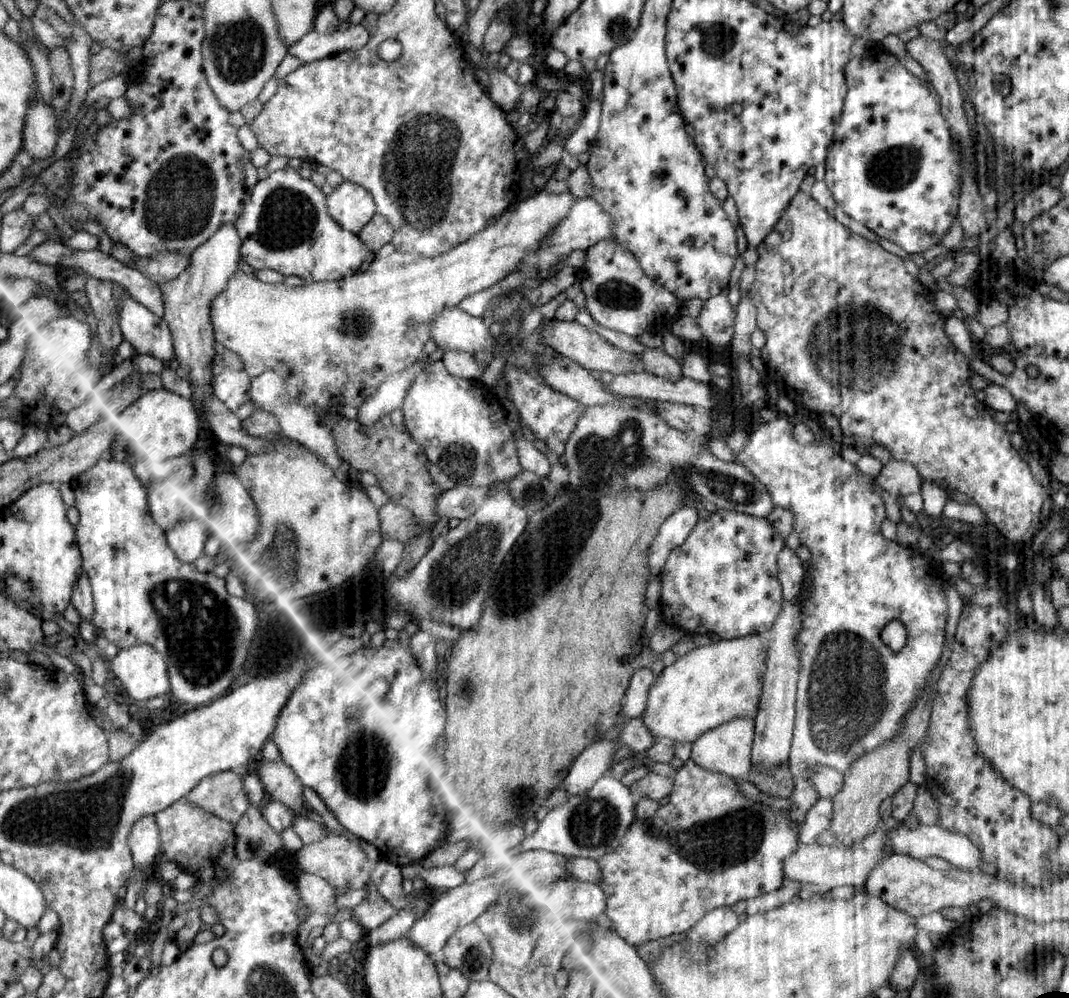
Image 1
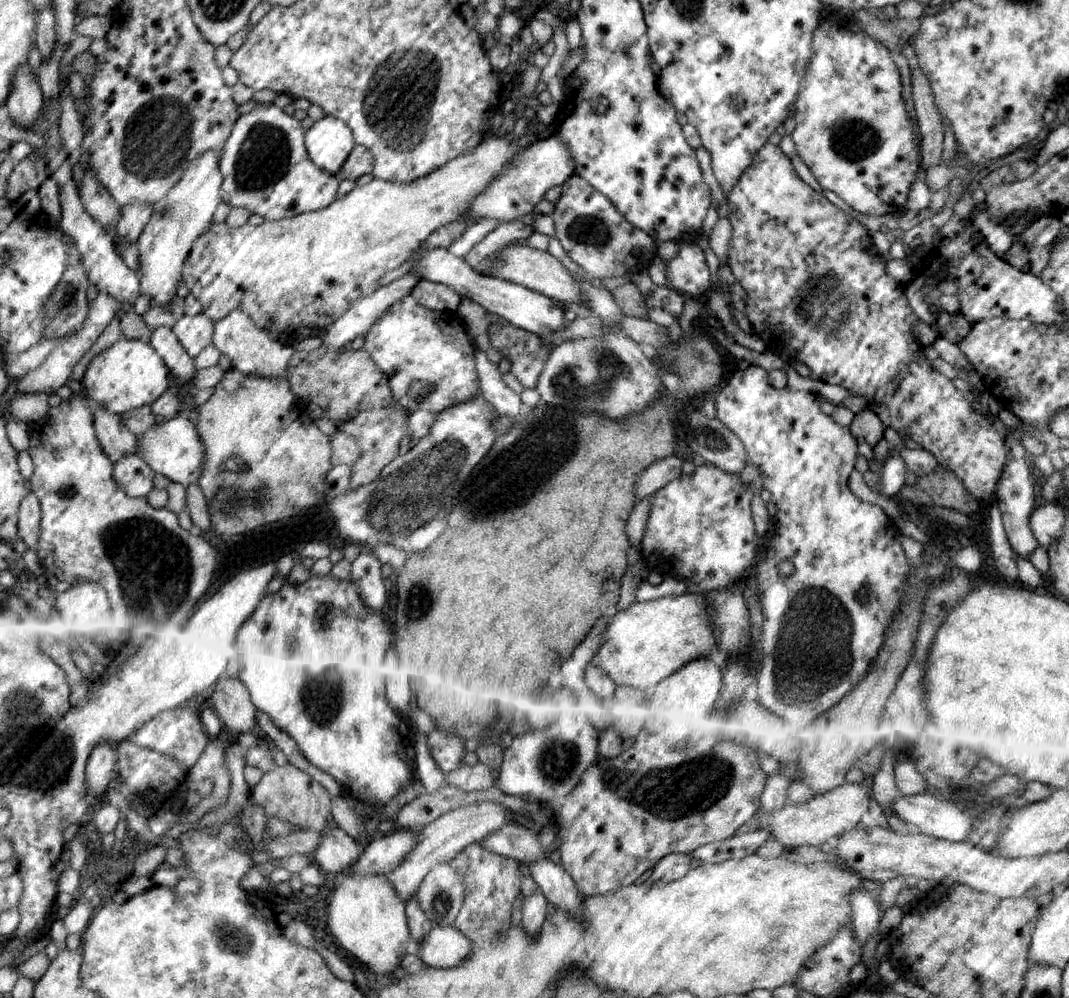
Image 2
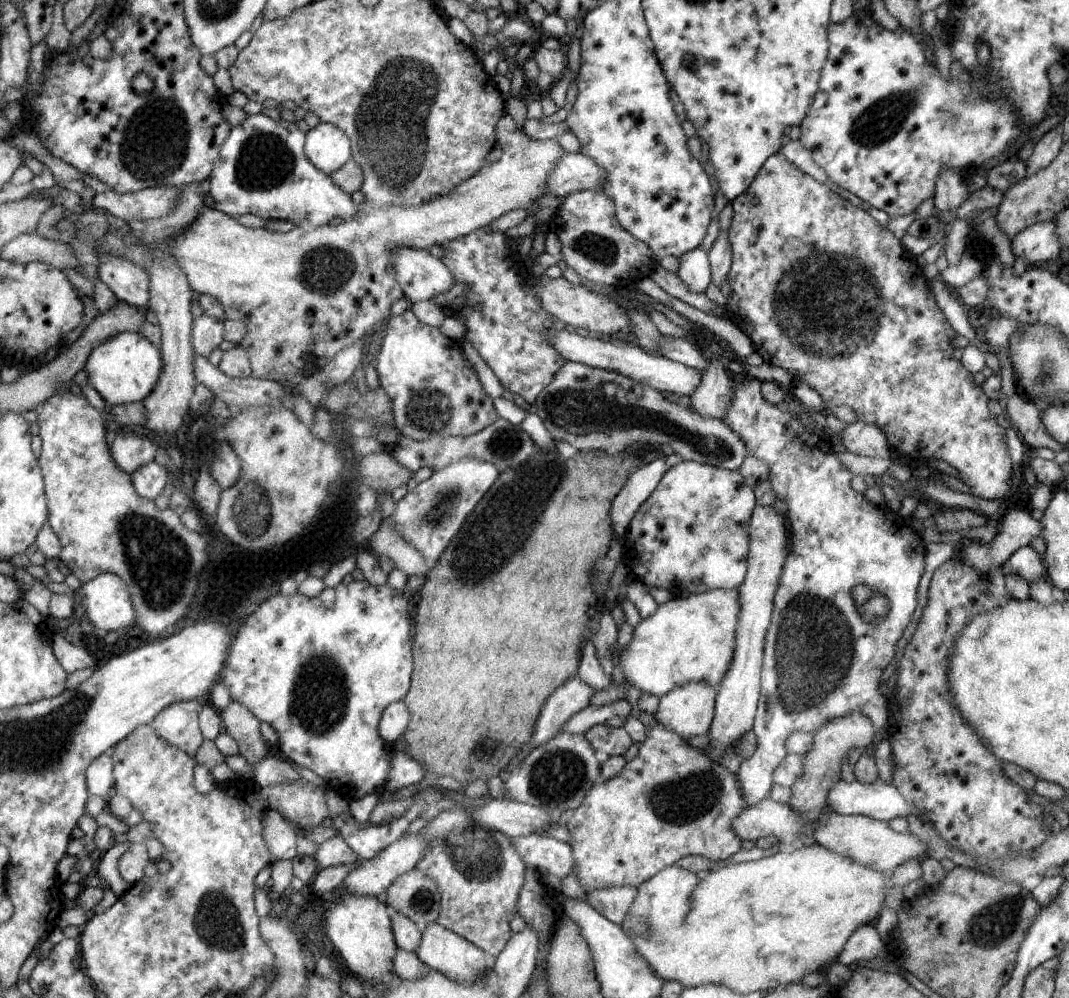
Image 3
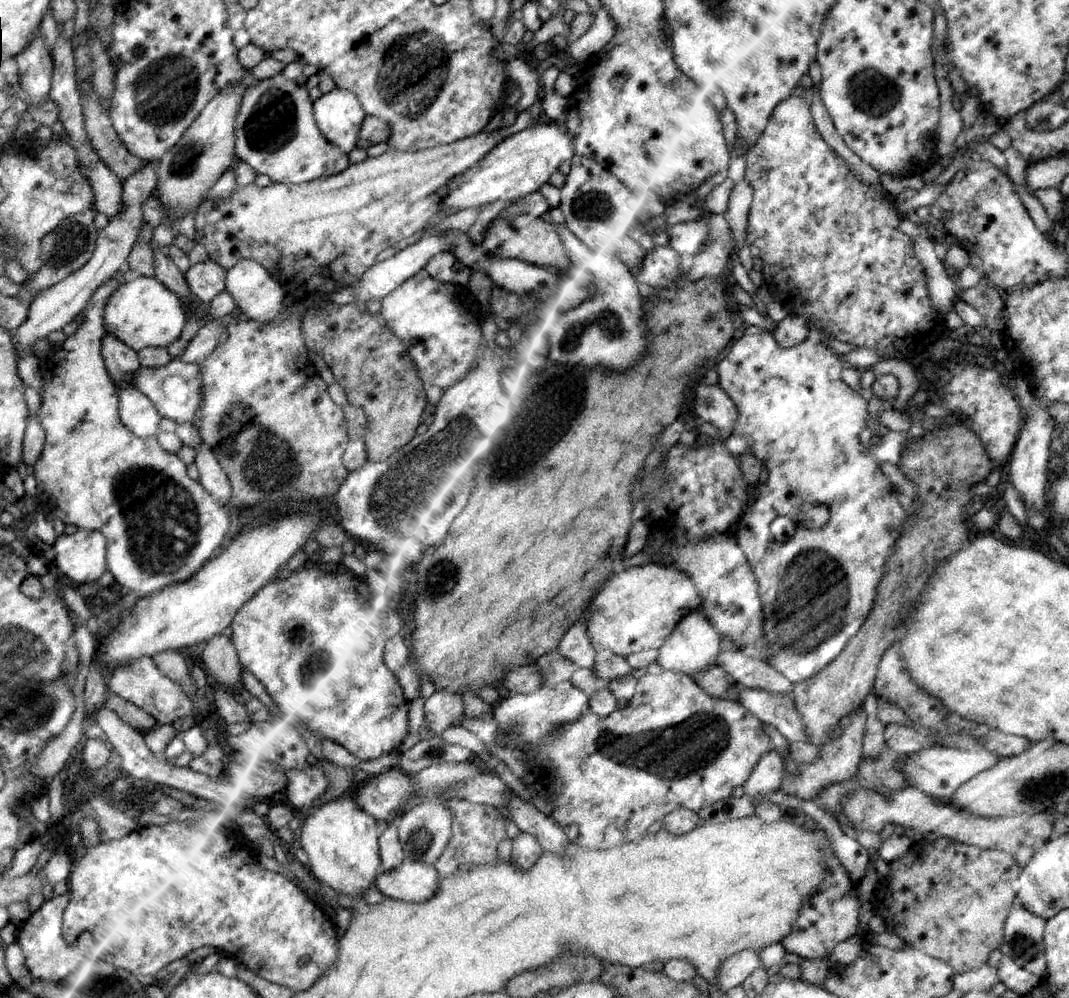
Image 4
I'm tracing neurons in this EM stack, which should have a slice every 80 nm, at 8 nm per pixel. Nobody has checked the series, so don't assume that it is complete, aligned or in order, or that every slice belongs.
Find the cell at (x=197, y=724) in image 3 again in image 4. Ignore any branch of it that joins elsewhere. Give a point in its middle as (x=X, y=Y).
(x=142, y=685)

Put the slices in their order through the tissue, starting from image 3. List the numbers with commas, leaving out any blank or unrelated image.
3, 1, 2, 4

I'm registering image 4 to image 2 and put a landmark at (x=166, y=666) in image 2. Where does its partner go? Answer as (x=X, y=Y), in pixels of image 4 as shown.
(x=159, y=619)

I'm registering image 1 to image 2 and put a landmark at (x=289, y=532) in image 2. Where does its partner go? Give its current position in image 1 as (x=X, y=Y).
(x=337, y=606)

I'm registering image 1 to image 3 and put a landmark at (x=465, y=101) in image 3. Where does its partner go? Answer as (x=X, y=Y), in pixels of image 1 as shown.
(x=488, y=152)

